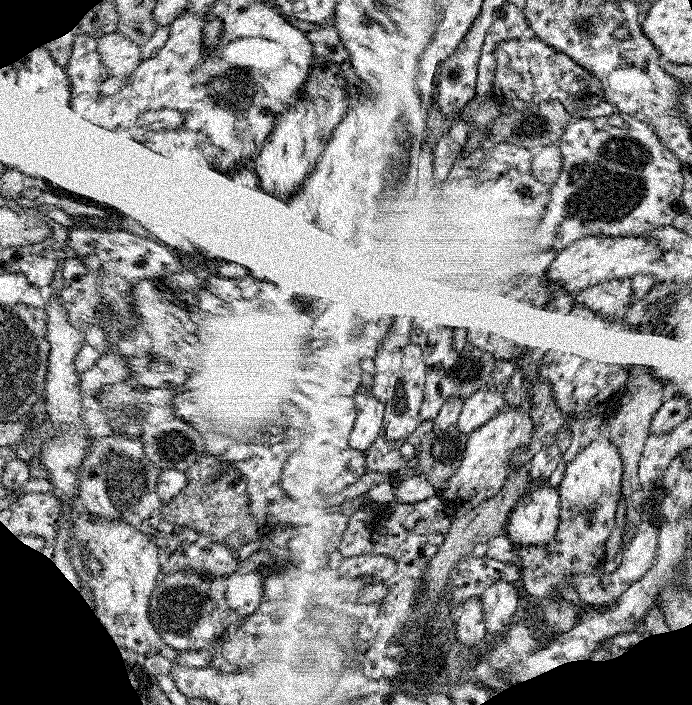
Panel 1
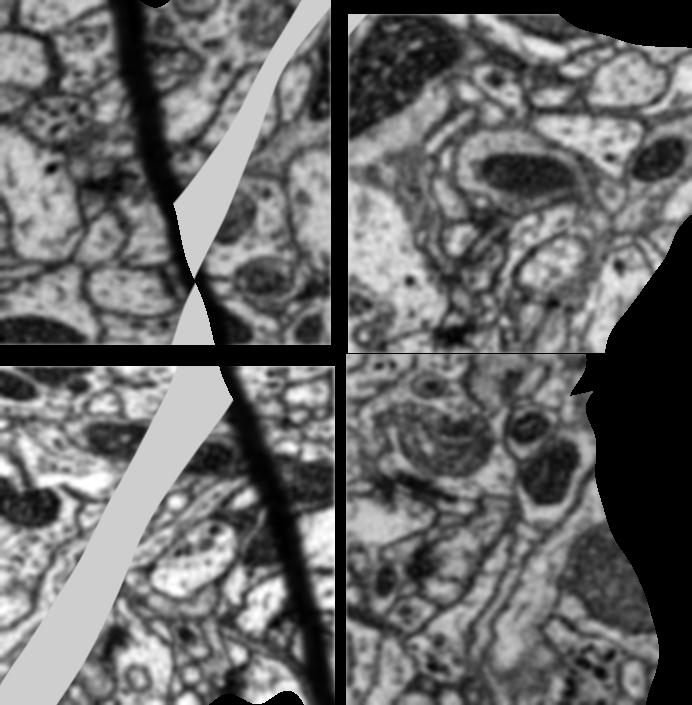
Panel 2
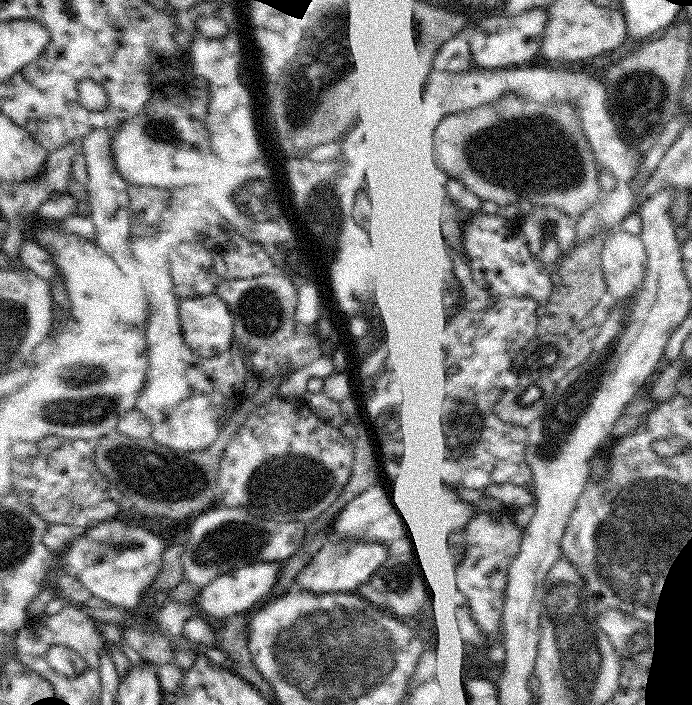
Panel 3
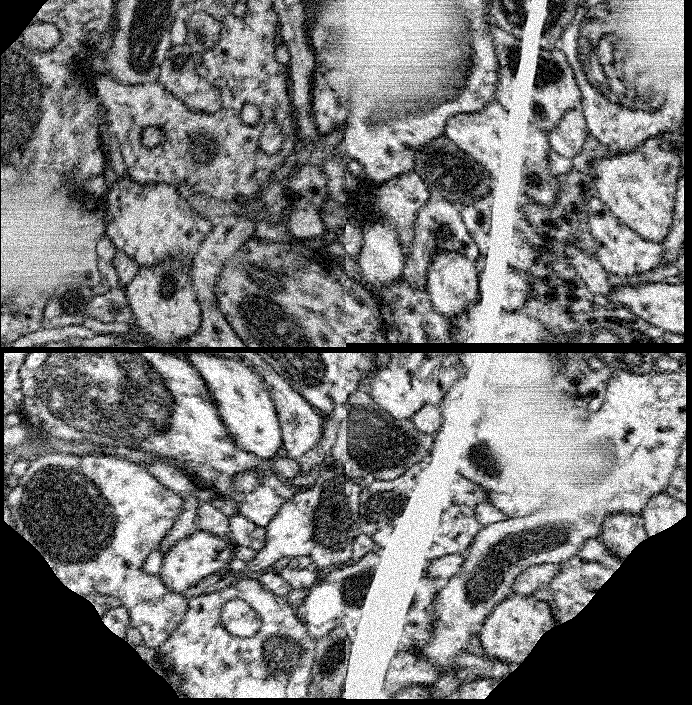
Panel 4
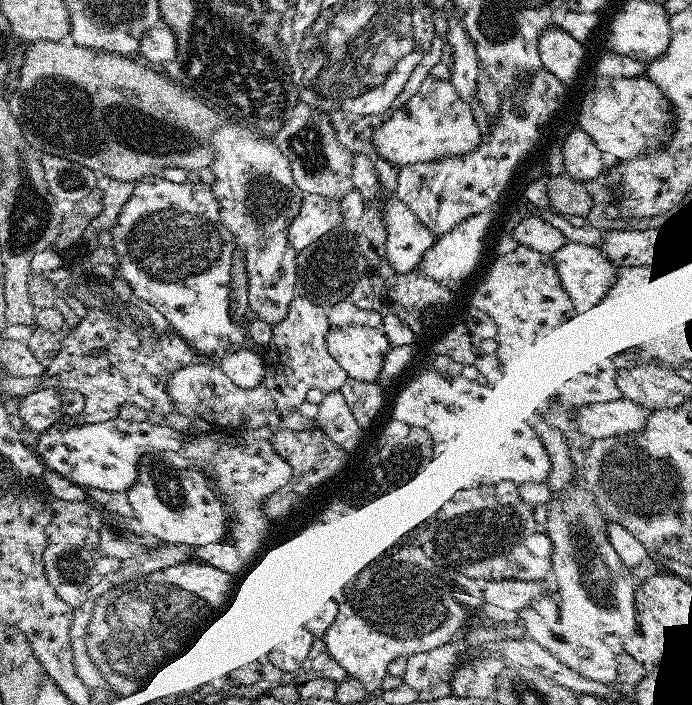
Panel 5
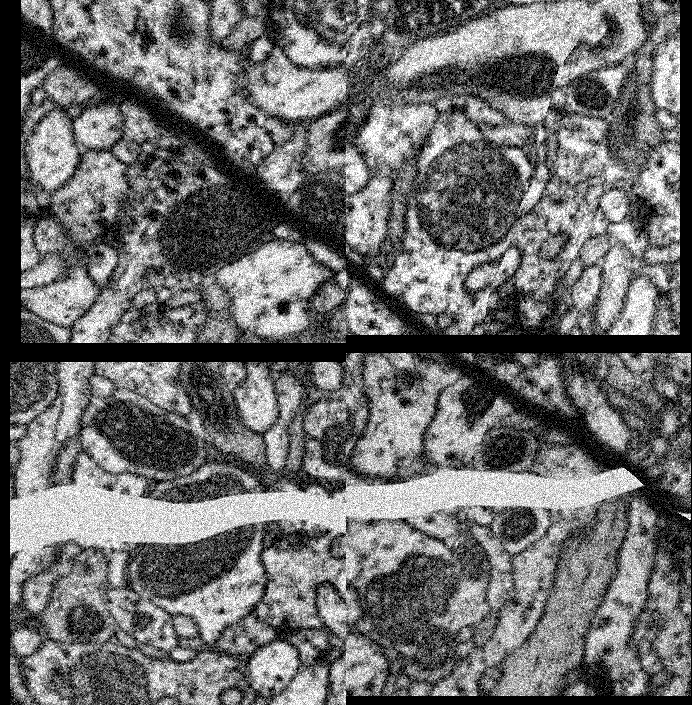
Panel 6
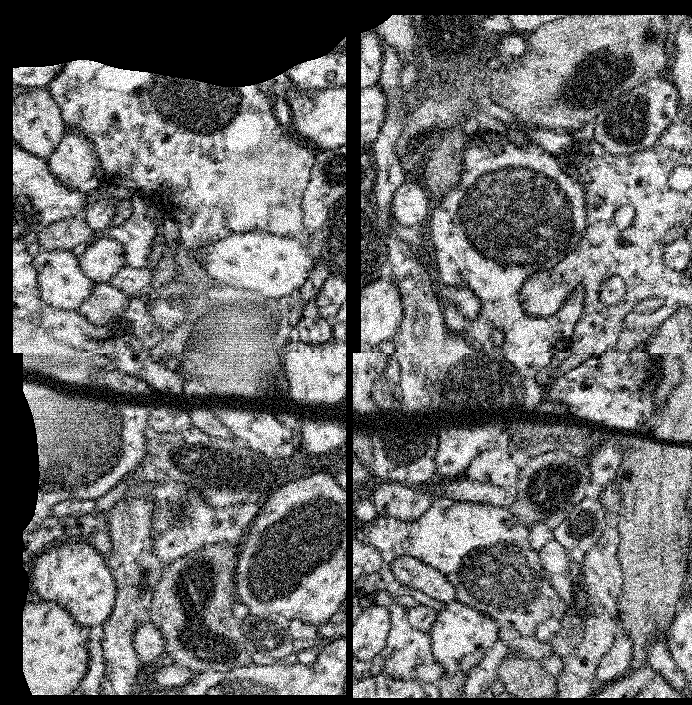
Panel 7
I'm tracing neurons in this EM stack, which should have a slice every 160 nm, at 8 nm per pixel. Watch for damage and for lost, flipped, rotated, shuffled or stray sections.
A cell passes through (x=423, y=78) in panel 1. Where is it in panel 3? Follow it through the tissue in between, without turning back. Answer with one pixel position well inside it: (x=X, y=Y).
(x=116, y=560)

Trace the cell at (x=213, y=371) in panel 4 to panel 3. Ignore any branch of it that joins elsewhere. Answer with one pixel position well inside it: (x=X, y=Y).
(x=244, y=587)

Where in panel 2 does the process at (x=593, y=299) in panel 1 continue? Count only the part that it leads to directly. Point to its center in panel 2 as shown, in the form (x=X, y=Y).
(x=103, y=241)

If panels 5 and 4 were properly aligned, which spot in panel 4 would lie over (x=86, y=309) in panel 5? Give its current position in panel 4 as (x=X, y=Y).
(x=231, y=43)

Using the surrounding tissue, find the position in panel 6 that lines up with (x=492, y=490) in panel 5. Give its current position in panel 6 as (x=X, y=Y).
(x=141, y=400)

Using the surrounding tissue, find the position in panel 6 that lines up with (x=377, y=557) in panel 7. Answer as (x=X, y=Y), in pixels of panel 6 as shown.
(x=298, y=576)

